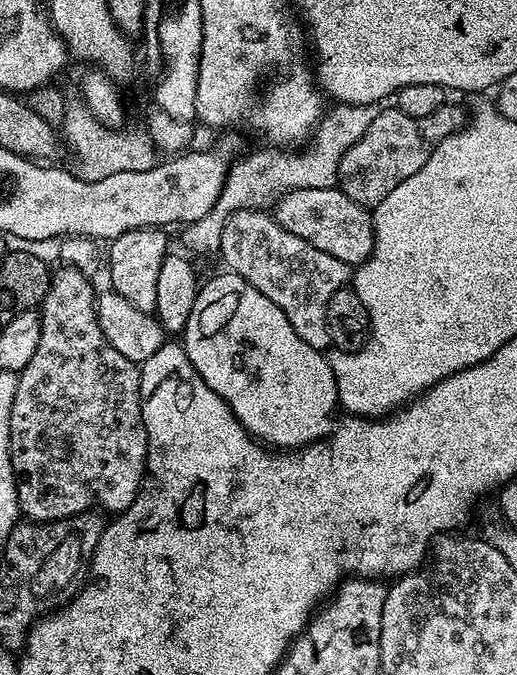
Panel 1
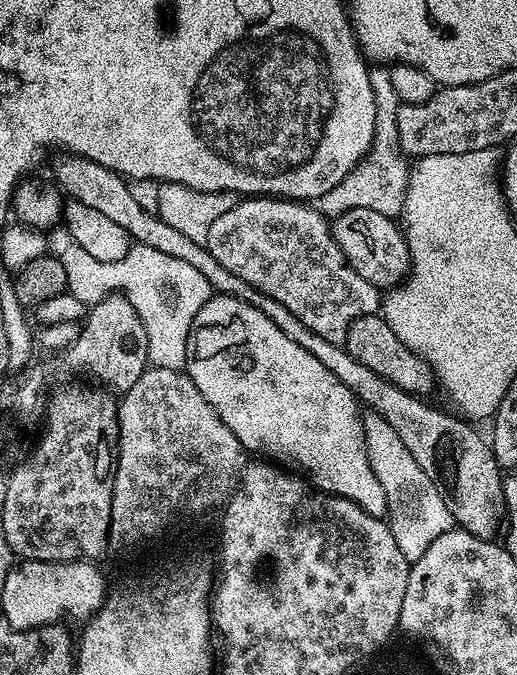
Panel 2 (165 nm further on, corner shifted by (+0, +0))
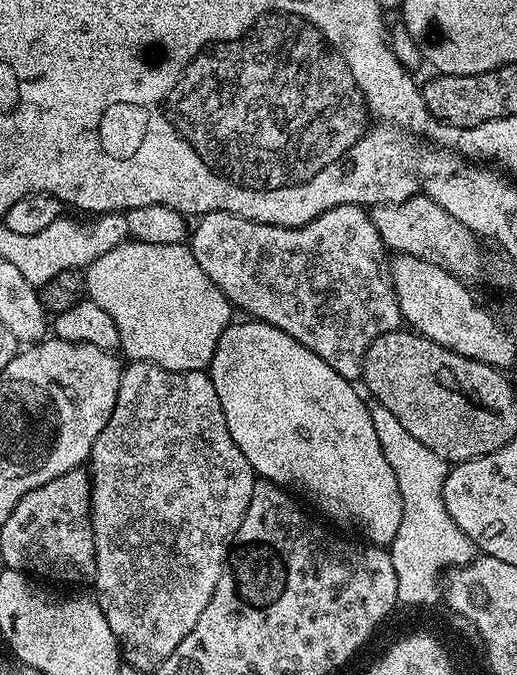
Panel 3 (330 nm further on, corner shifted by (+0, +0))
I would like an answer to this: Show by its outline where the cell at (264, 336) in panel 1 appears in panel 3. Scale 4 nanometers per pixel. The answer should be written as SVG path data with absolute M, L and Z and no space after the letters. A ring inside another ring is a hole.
M244 318L241 324L229 324L222 338L218 338L218 346L214 350L214 358L210 365L210 375L214 382L214 390L218 390L218 402L222 402L222 414L226 414L226 426L230 426L230 438L234 438L238 450L246 454L252 471L260 480L269 480L271 484L279 484L285 490L291 490L301 497L304 495L306 499L313 500L333 520L333 525L345 524L346 527L361 532L364 535L361 537L367 543L377 546L390 545L398 533L398 526L402 523L402 490L398 488L398 478L394 478L394 470L390 470L390 462L386 462L386 454L382 454L382 446L378 446L378 434L372 421L372 408L364 405L363 398L356 393L357 385L353 381L342 378L338 370L334 370L325 360L318 358L318 354L302 346L302 342L290 338L290 334L251 318Z

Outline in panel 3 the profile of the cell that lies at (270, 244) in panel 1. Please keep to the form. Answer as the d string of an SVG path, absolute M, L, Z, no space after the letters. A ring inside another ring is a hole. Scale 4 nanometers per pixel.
M359 204L336 206L334 210L323 212L318 218L306 222L306 226L298 226L297 228L254 222L250 218L242 218L238 214L230 214L229 212L208 212L195 221L190 232L190 247L194 258L198 258L198 266L202 266L202 270L206 270L206 278L210 278L210 282L214 282L214 286L218 286L222 290L222 294L226 294L228 301L239 311L241 308L244 314L247 314L251 319L261 320L263 324L269 324L286 334L290 334L290 338L302 342L302 346L306 346L314 354L318 354L318 358L325 360L330 367L338 370L338 374L342 374L342 378L347 380L359 381L364 375L366 352L370 350L373 342L382 338L382 334L397 331L401 327L399 298L396 297L396 292L392 289L389 273L385 269L384 272L380 269L380 255L385 255L386 252L384 242L374 226L371 215Z

